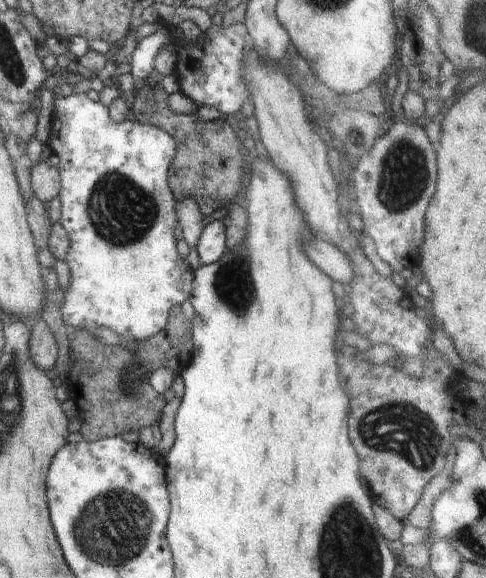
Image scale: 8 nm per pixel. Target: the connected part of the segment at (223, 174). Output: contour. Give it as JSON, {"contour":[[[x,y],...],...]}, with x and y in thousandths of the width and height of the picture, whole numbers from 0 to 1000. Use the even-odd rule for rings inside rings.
{"contour":[[[331,145],[319,151],[288,147],[265,170],[265,185],[284,213],[331,221],[360,242],[364,258],[344,298],[356,339],[362,349],[381,339],[397,339],[422,379],[432,381],[475,353],[492,332],[502,296],[492,239],[465,202],[420,209],[405,196],[360,197],[342,180],[342,161],[331,159],[333,152]]]}

